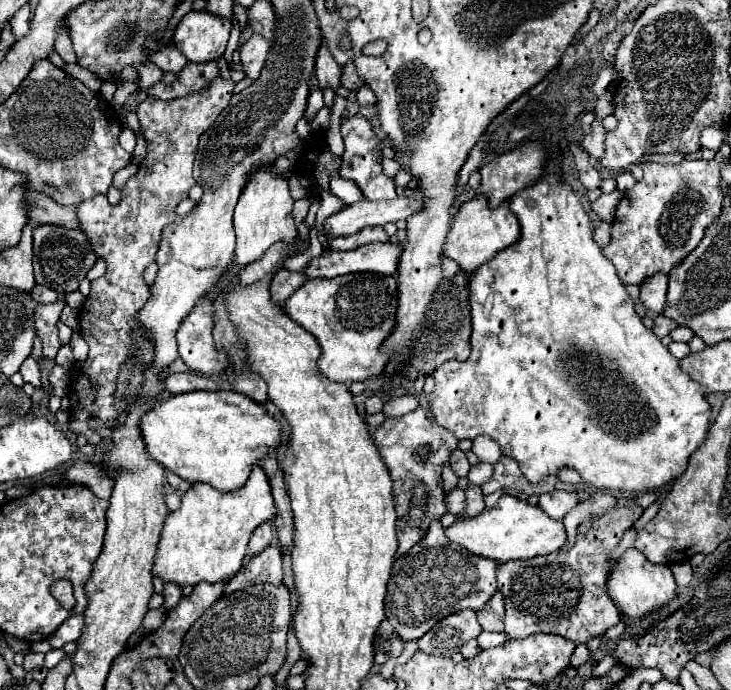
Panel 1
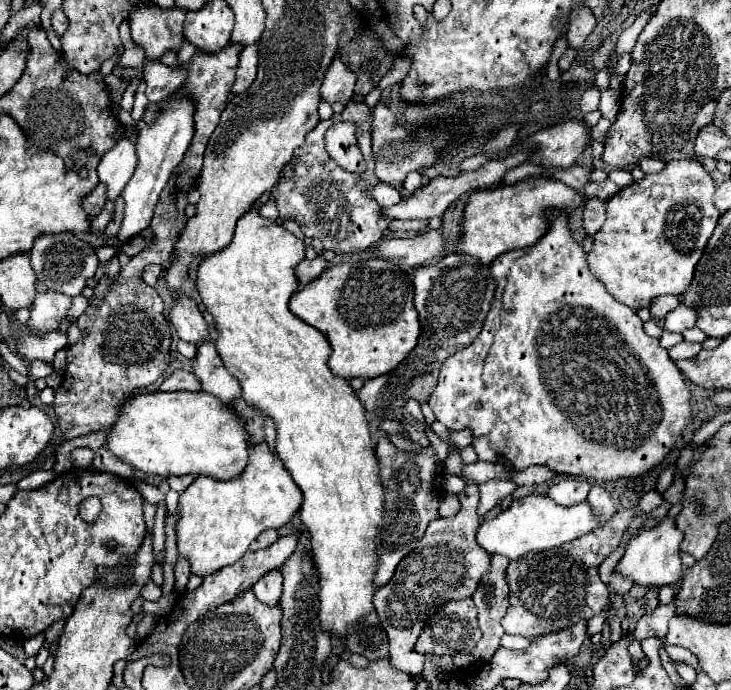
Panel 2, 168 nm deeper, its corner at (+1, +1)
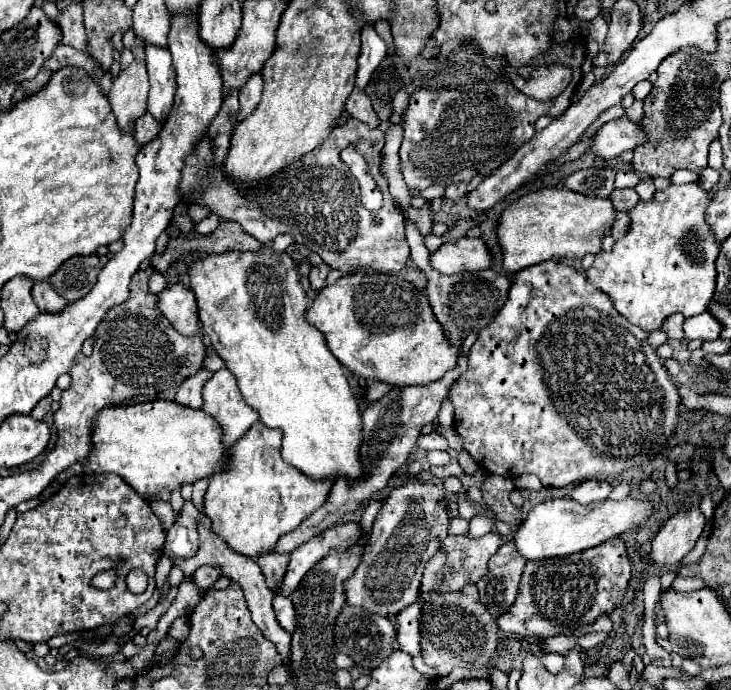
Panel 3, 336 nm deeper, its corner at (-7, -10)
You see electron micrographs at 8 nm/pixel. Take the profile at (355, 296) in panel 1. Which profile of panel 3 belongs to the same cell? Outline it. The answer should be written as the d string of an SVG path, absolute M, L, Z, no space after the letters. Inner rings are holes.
M366 269L366 271L356 271L356 273L348 273L348 275L340 277L334 285L324 287L324 289L316 295L314 303L306 309L306 321L308 321L310 325L314 325L318 331L324 333L324 337L326 337L326 341L328 341L328 347L330 347L330 351L334 353L334 357L336 357L336 359L338 359L350 373L354 373L356 377L362 377L362 379L366 379L366 381L382 381L382 383L388 383L388 385L400 385L400 387L402 387L402 385L432 383L434 379L440 379L448 369L452 369L452 367L456 365L456 357L458 357L458 353L460 353L460 347L450 345L448 339L444 337L444 333L440 331L440 323L434 321L434 315L432 315L432 309L430 309L430 303L428 303L426 295L424 295L420 289L416 289L412 283L400 279L400 277L394 275L394 273L384 275L384 273Z

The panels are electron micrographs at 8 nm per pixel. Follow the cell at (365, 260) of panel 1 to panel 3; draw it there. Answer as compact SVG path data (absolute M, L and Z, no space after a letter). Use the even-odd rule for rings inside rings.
M462 237L454 243L444 243L438 251L430 253L430 265L444 275L460 271L480 271L490 267L490 253L482 239Z

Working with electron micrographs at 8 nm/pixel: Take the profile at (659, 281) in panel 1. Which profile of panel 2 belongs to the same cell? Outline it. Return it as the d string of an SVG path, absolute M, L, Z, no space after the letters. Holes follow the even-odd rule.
M660 296L656 300L652 300L650 304L650 312L654 318L664 318L672 308L676 308L680 302L676 296Z

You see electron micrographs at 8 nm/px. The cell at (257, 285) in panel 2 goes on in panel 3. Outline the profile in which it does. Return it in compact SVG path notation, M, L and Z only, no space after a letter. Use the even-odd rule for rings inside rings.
M262 247L258 251L226 251L220 255L208 255L202 261L196 261L190 267L190 285L192 291L198 299L198 315L202 321L202 329L210 335L212 345L216 349L216 353L220 355L220 359L226 363L226 369L236 377L238 387L246 399L246 403L250 407L254 407L260 413L260 421L268 427L276 427L282 431L282 459L290 465L294 465L300 473L310 475L310 479L338 479L338 477L348 477L348 481L354 481L356 475L362 473L362 463L360 463L360 445L362 445L362 415L360 415L360 403L354 397L350 383L346 379L344 367L334 359L332 351L326 345L324 335L312 327L306 319L304 319L304 311L308 307L308 295L300 283L300 271L296 261L288 255L288 253L278 253L272 247Z

